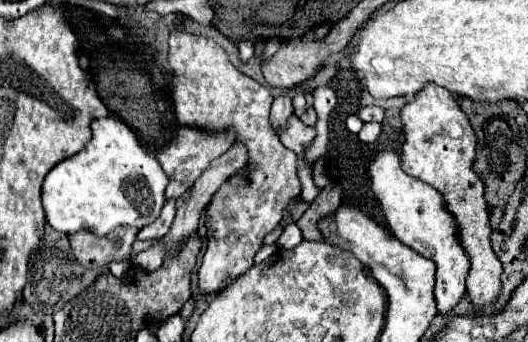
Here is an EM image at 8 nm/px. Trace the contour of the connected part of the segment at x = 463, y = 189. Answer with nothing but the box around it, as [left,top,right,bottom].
[400,83,502,307]

